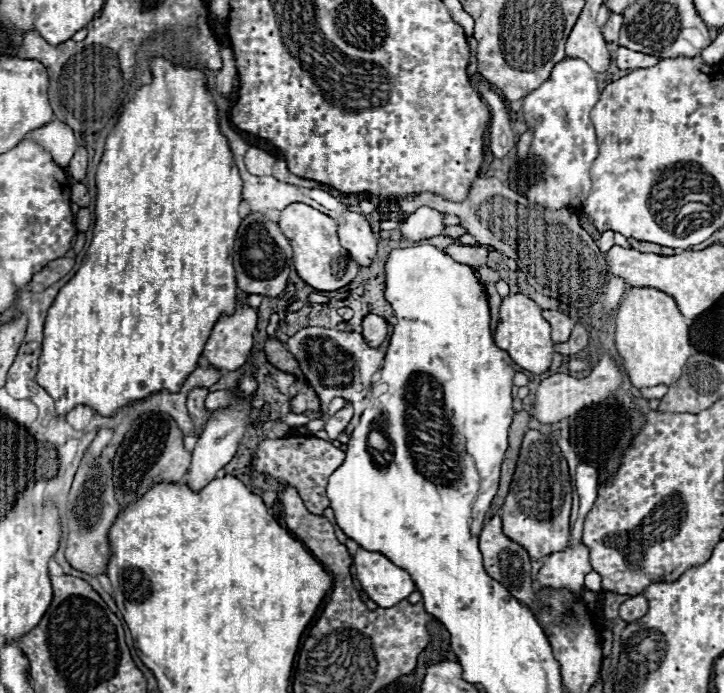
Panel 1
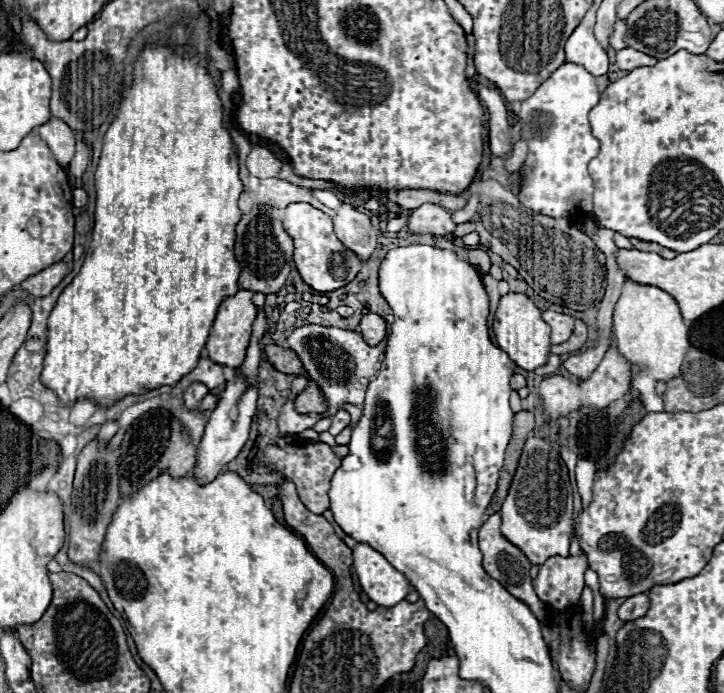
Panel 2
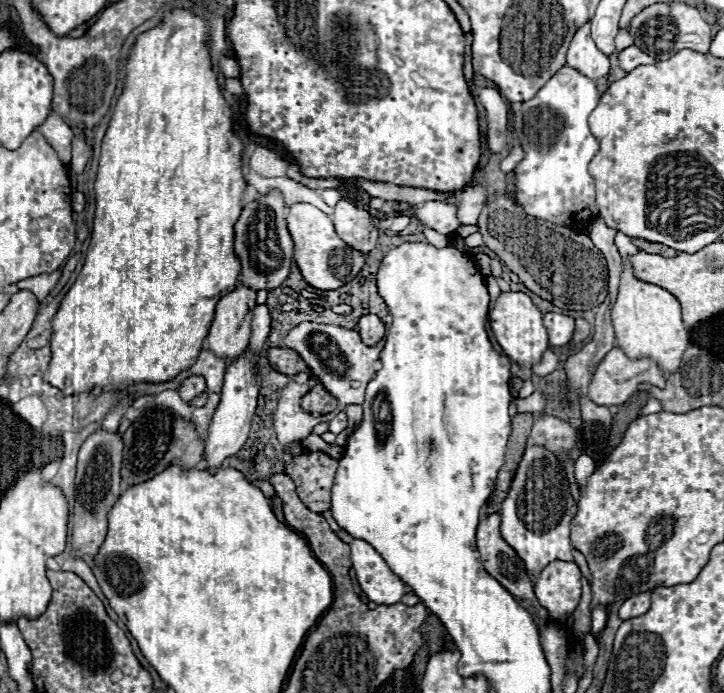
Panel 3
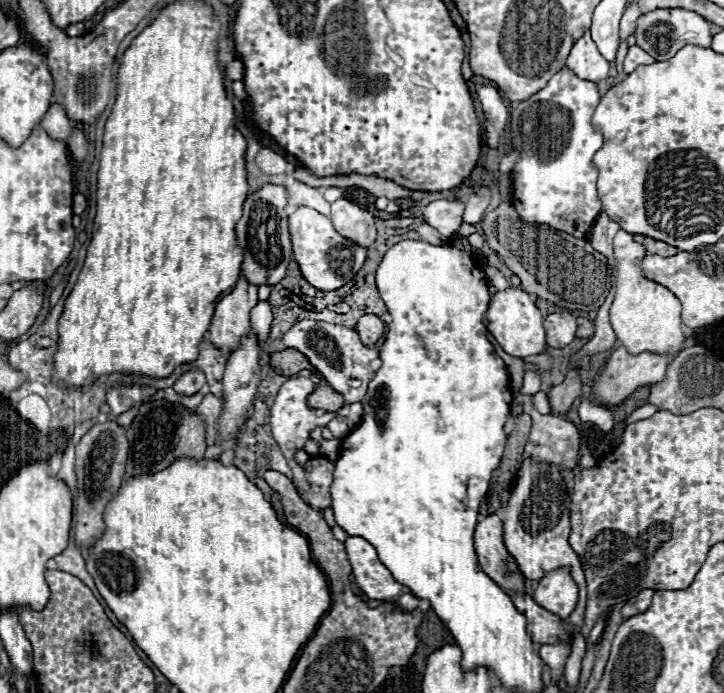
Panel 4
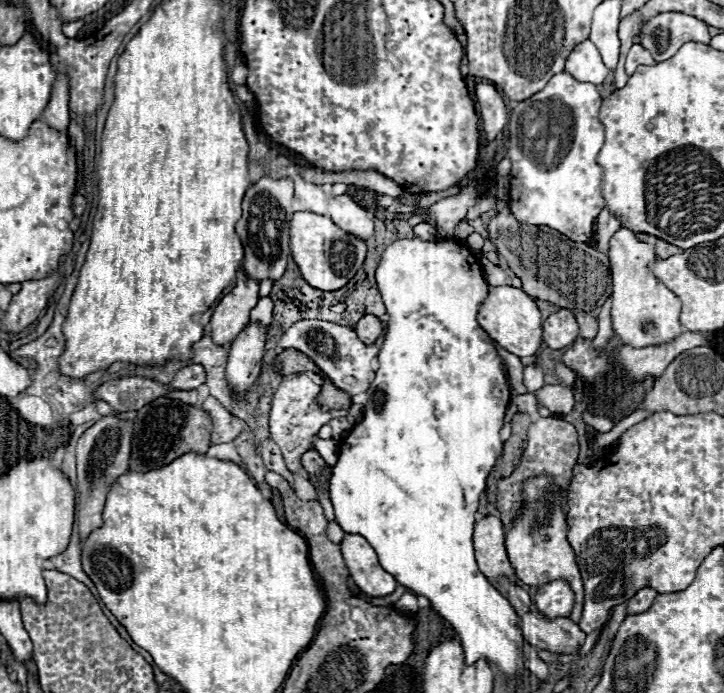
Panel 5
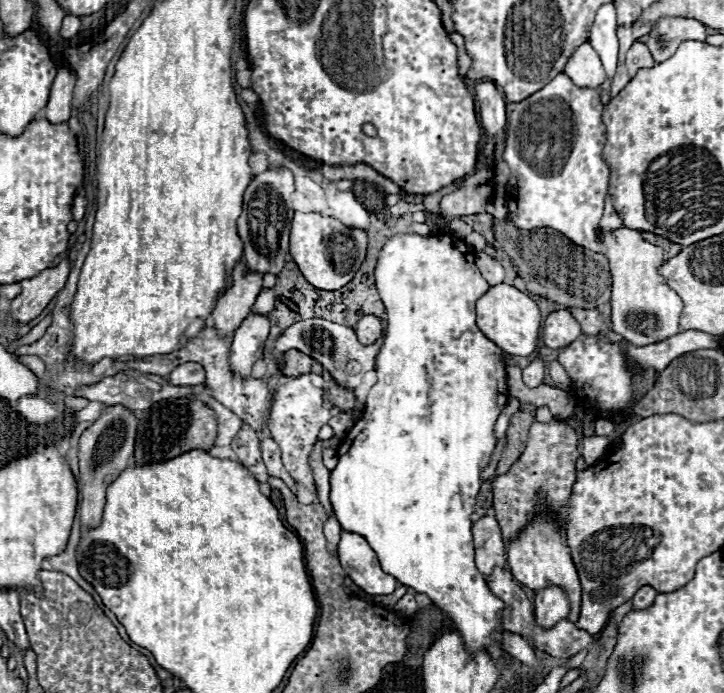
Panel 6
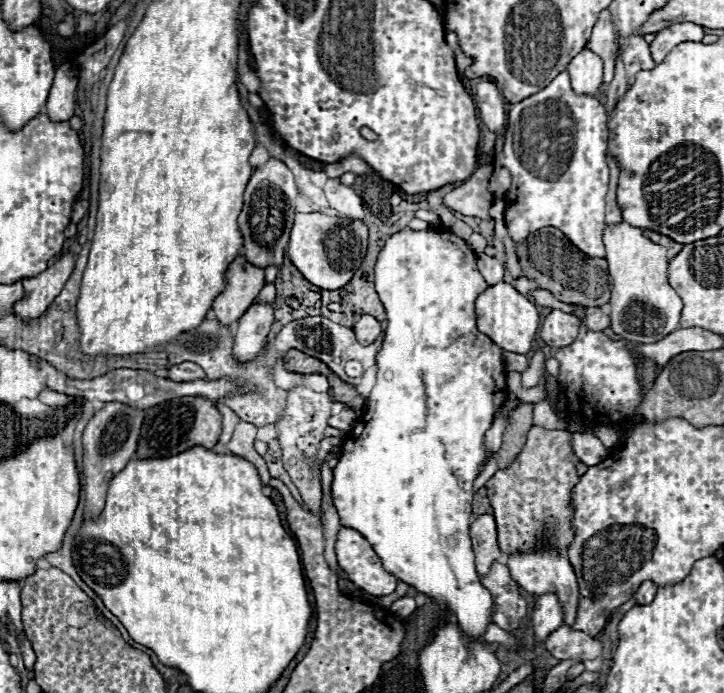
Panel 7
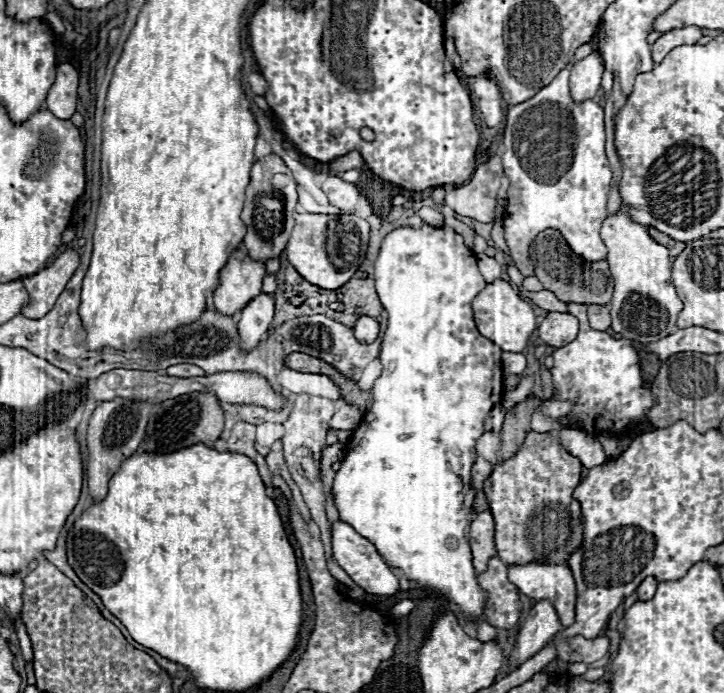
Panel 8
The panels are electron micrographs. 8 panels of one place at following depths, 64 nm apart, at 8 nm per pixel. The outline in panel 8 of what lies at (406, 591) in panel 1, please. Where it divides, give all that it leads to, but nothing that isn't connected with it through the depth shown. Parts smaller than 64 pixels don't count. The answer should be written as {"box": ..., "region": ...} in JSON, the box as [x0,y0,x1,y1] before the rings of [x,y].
{"box":[332,520,398,596],"region":[[[342,520],[332,524],[332,550],[334,550],[334,560],[340,564],[340,568],[366,592],[378,596],[392,596],[398,592],[398,578],[390,570],[390,566],[382,560],[376,546]]]}

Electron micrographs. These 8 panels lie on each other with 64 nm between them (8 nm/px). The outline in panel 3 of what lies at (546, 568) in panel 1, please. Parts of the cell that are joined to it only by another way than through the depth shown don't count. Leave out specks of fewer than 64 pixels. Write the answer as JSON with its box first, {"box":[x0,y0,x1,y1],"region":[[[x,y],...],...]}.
{"box":[534,560,580,620],"region":[[[556,560],[542,570],[534,594],[552,618],[566,620],[580,600],[580,568],[574,562]]]}

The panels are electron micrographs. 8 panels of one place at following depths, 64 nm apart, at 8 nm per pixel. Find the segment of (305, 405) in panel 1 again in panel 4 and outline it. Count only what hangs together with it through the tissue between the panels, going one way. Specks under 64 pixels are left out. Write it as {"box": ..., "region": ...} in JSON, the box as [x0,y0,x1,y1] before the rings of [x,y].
{"box":[308,382,344,412],"region":[[[320,382],[318,390],[308,398],[308,404],[312,404],[312,408],[322,408],[326,412],[336,412],[344,406],[344,396],[340,396],[336,390],[332,390],[332,386],[328,382]]]}

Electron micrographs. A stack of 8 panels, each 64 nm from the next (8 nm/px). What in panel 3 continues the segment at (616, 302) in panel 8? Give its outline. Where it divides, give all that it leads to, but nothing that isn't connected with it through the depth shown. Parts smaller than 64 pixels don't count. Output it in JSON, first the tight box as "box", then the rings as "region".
{"box":[612,232,688,374],"region":[[[622,232],[616,234],[616,246],[622,256],[622,276],[618,298],[612,306],[612,324],[616,330],[618,346],[630,358],[652,358],[660,364],[664,374],[676,372],[676,364],[680,364],[680,356],[688,348],[688,332],[680,318],[680,304],[678,300],[664,288],[656,284],[642,282],[634,276],[634,268],[630,266],[630,256],[638,254],[640,248],[630,242],[630,238]]]}

